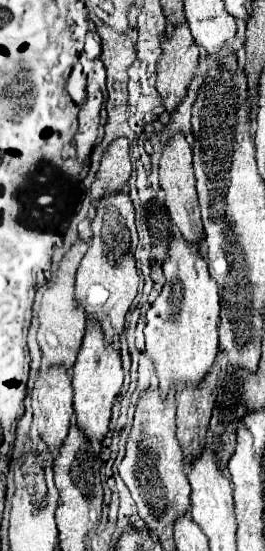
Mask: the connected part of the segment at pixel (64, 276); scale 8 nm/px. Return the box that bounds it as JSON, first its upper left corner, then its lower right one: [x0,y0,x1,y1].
[37,237,89,369]

